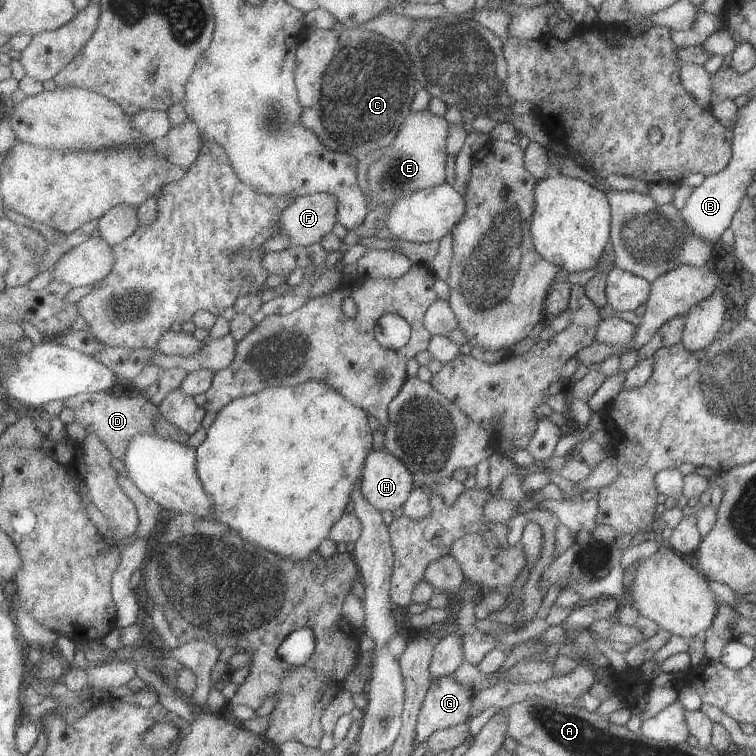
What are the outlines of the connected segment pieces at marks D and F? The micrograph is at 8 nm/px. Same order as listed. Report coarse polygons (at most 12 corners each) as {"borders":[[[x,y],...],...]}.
{"borders":[[[75,395],[63,404],[122,461],[135,435],[157,432],[143,397]],[[315,193],[280,216],[289,246],[321,243],[338,222],[337,199]]]}

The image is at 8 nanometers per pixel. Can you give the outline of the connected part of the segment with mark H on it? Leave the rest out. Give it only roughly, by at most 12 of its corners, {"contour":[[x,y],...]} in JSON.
{"contour":[[387,448],[369,453],[361,492],[397,512],[415,487]]}

